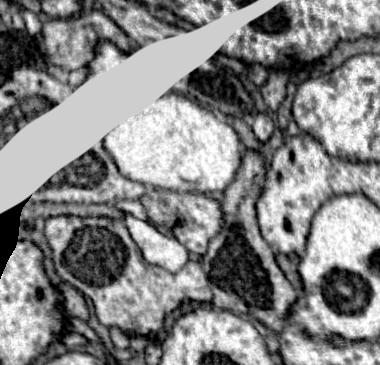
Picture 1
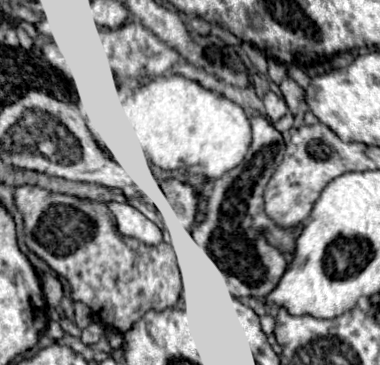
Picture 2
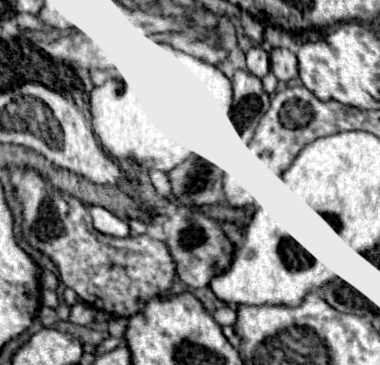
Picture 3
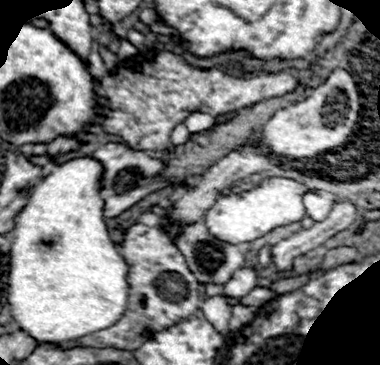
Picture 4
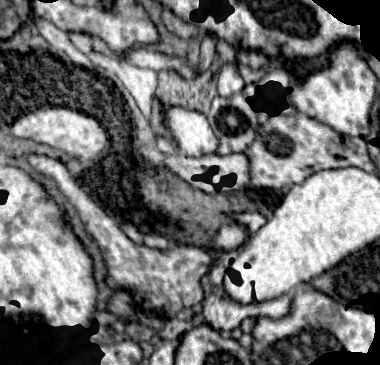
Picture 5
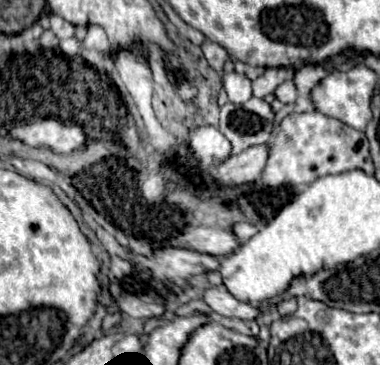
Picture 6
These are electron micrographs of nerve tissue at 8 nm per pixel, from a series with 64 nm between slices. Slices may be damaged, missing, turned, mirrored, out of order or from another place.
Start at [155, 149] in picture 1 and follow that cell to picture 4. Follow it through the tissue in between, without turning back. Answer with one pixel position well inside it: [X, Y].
[239, 217]

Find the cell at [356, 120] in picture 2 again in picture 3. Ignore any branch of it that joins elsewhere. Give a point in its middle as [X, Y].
[344, 71]

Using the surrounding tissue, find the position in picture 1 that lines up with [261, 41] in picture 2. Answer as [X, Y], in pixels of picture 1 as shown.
[248, 56]

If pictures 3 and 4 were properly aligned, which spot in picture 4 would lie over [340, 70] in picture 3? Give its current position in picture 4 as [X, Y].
[188, 356]

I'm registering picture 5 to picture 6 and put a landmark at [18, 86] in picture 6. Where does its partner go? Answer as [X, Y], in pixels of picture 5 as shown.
[21, 86]

